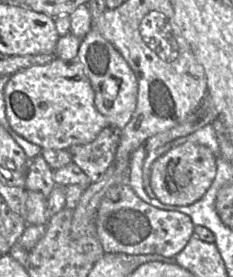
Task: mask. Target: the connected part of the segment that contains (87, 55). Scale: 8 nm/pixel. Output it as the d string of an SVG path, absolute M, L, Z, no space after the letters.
M93 28L82 39L77 59L93 88L97 110L105 116L110 127L117 131L122 130L136 107L138 82L134 72L115 47Z

